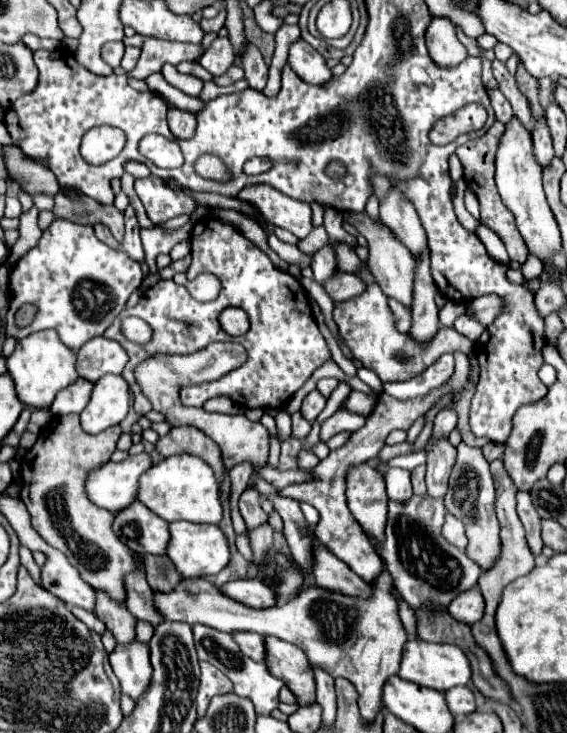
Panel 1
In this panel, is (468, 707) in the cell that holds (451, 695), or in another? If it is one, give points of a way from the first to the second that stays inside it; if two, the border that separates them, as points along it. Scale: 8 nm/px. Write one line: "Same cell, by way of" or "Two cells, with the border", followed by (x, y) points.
Same cell, by way of (458, 707)

